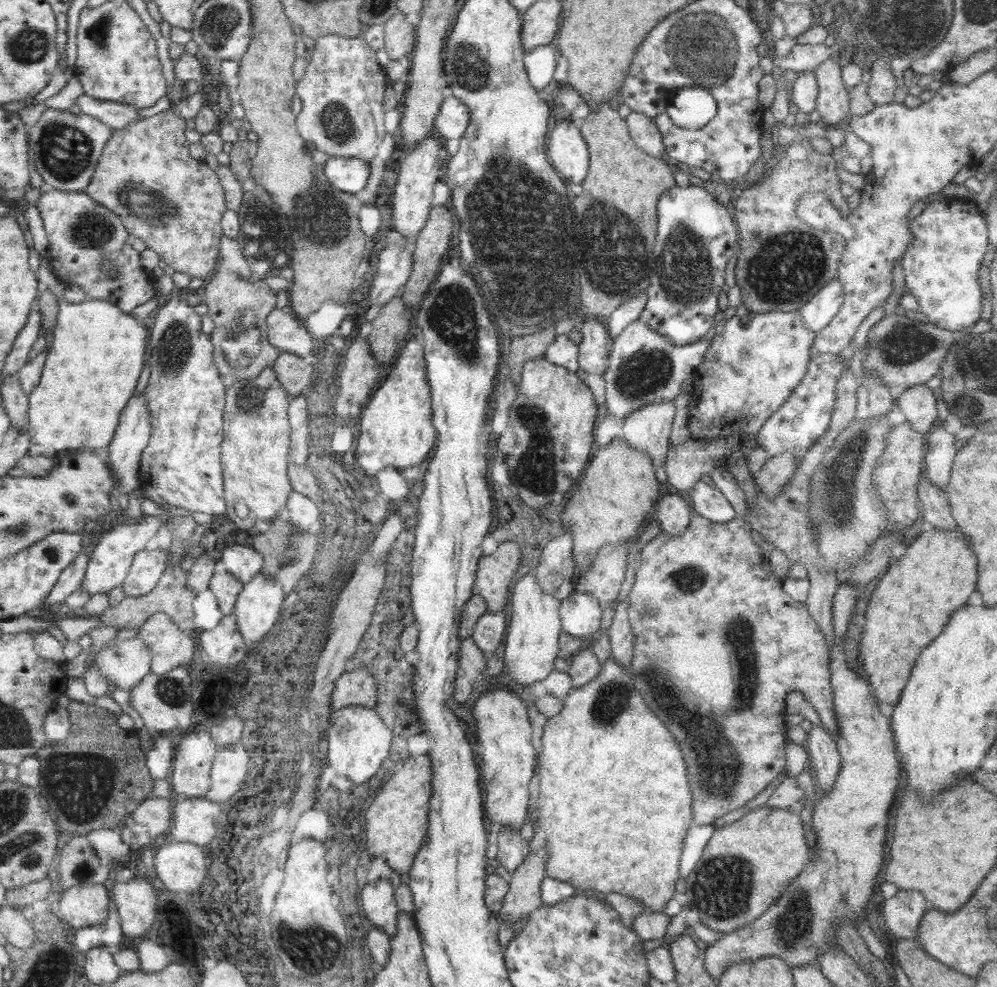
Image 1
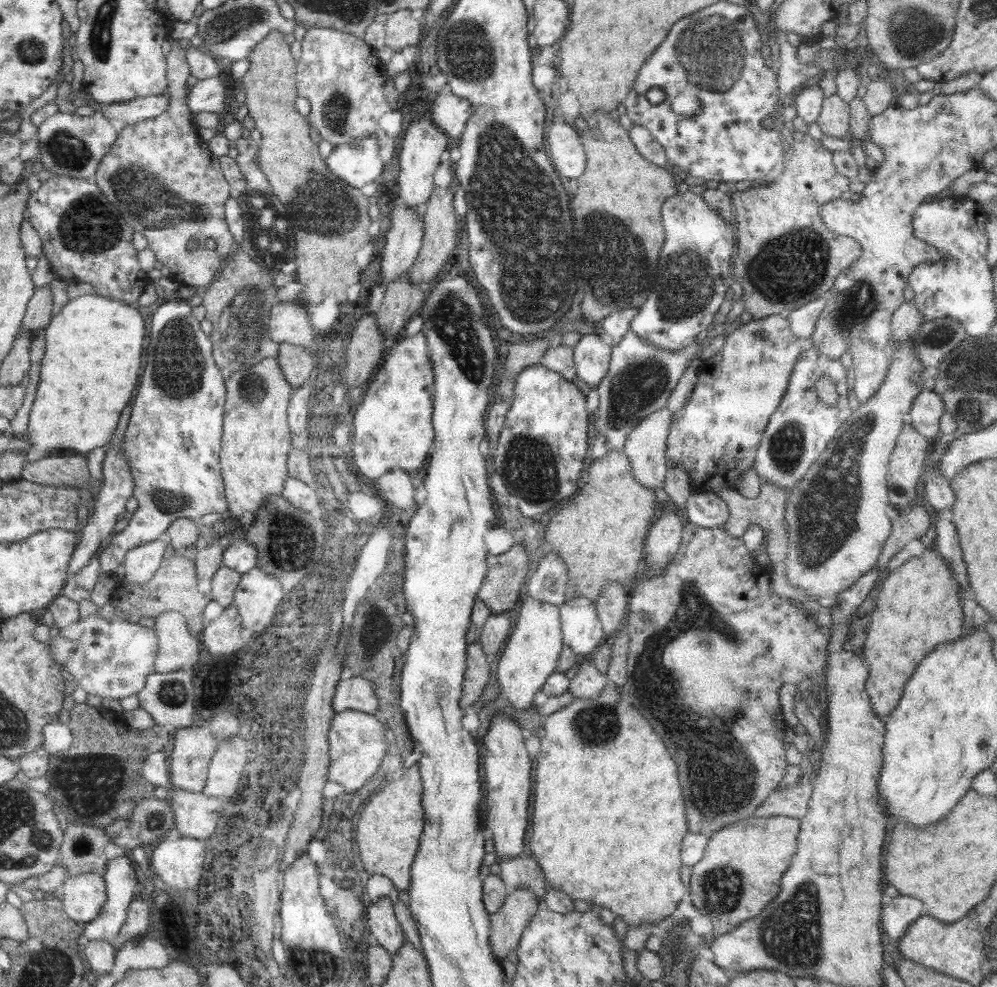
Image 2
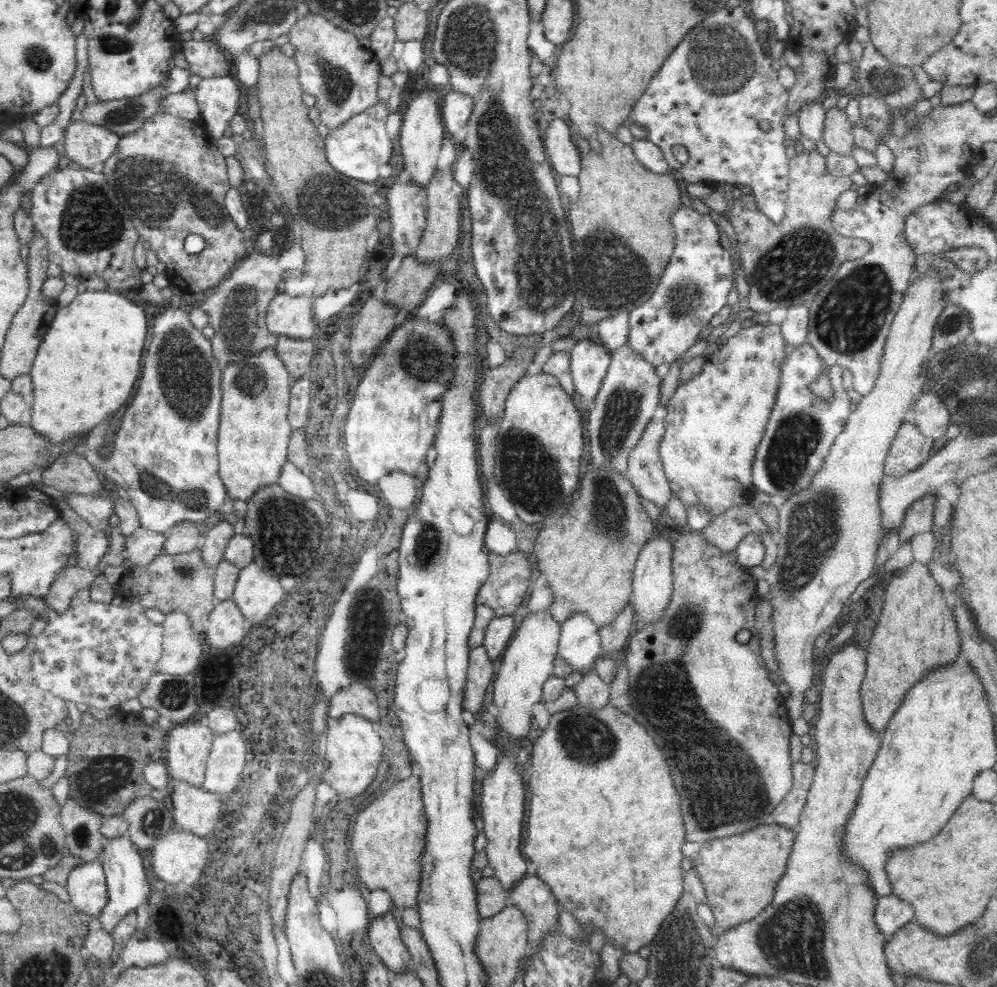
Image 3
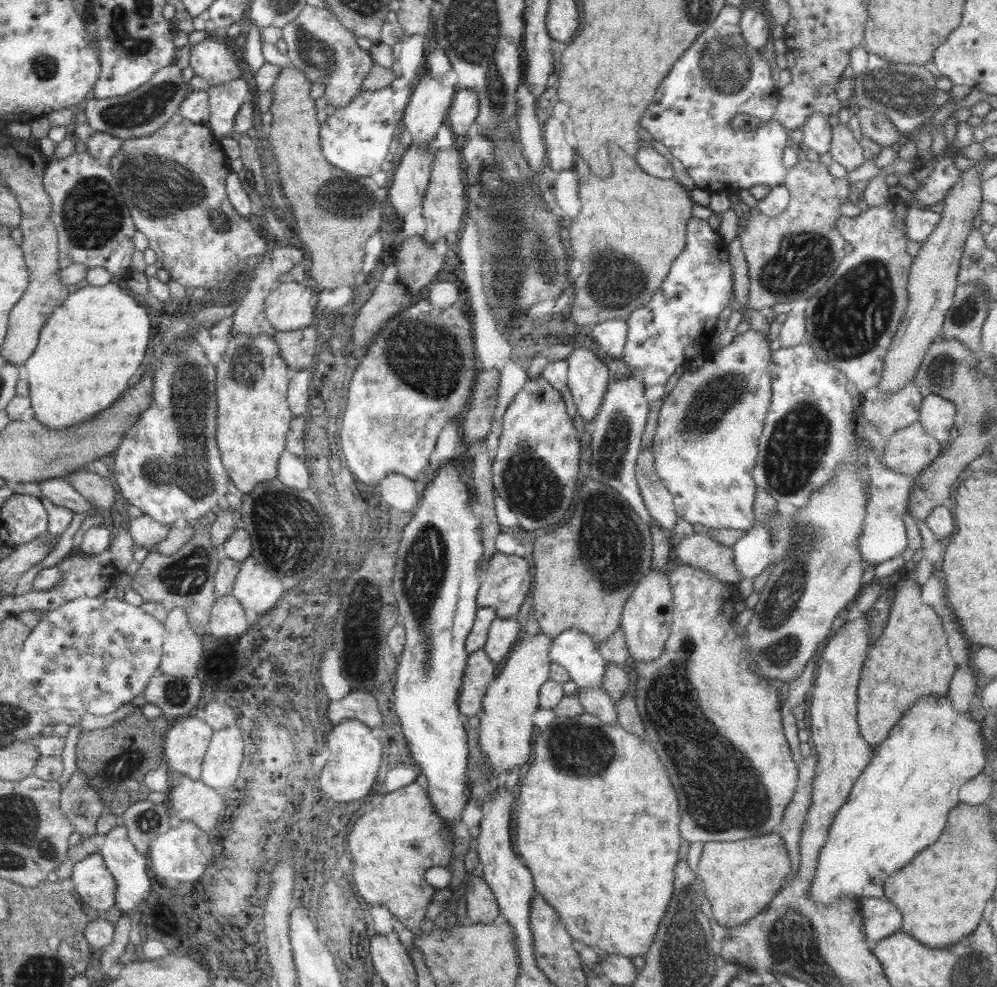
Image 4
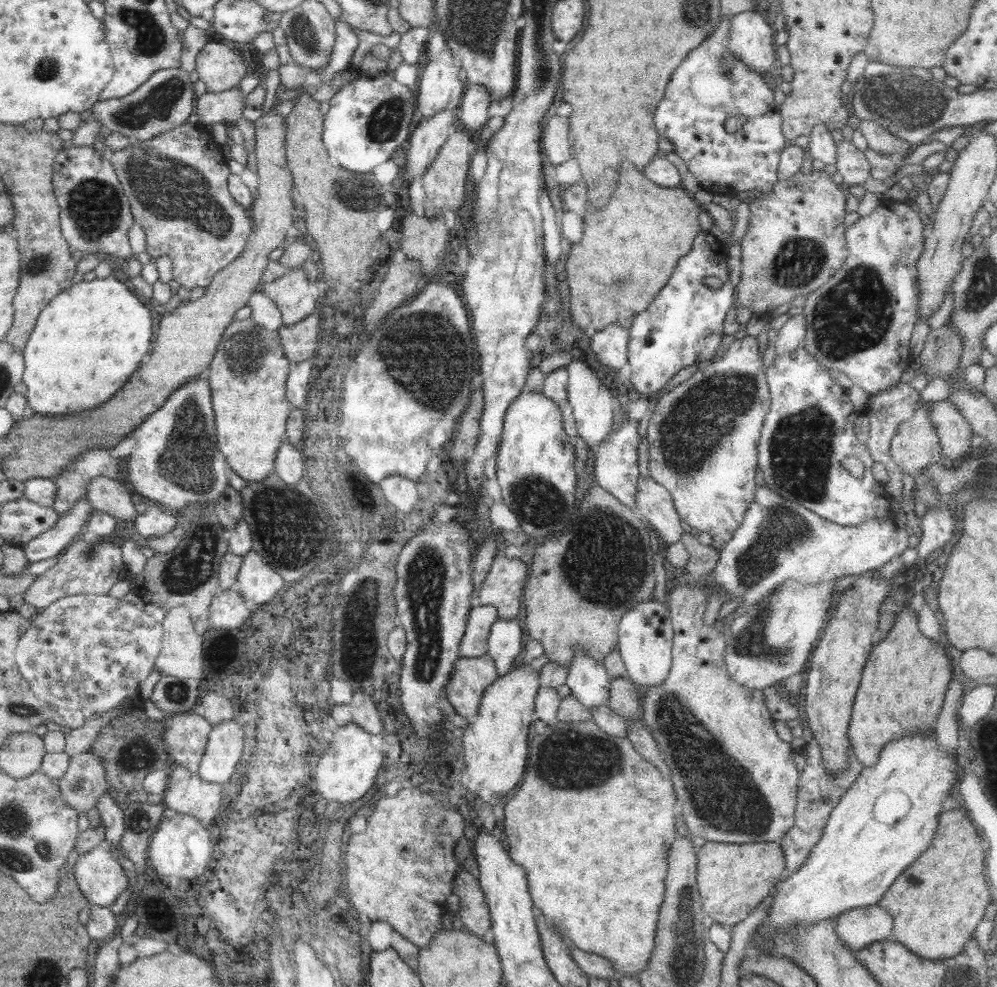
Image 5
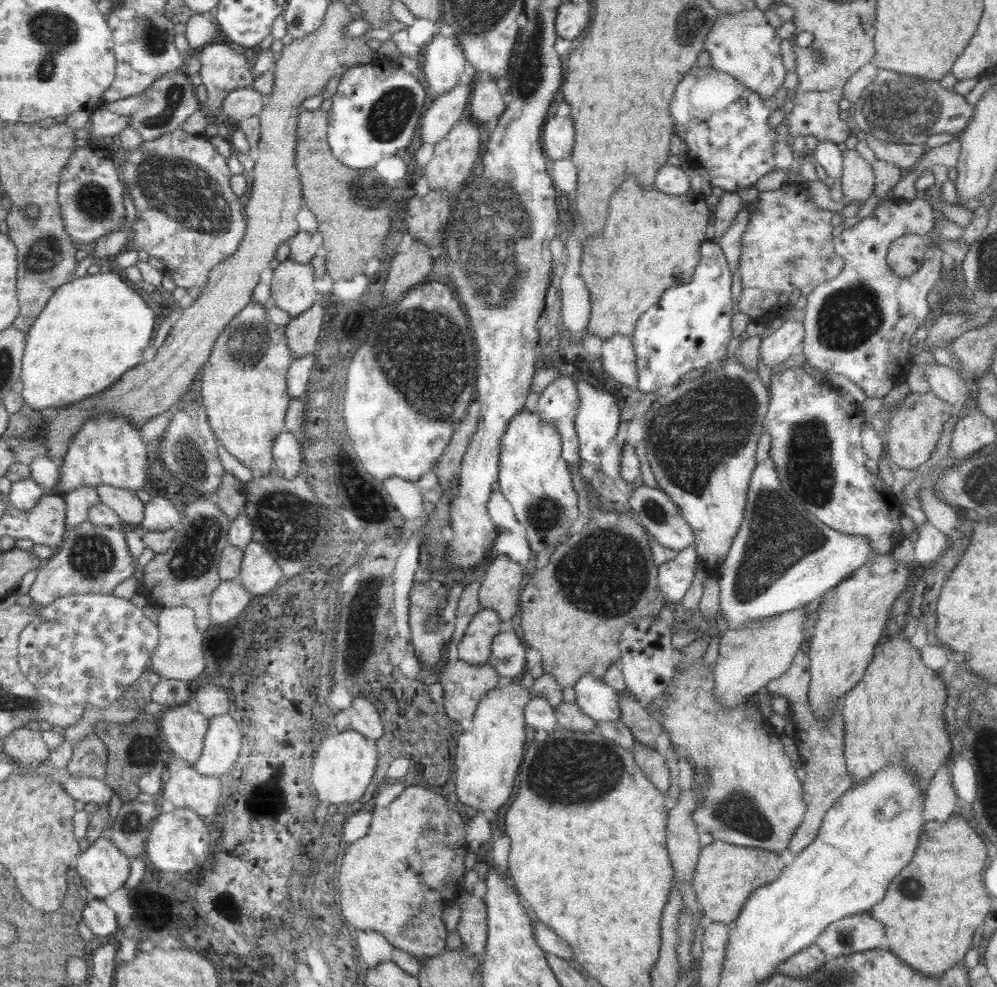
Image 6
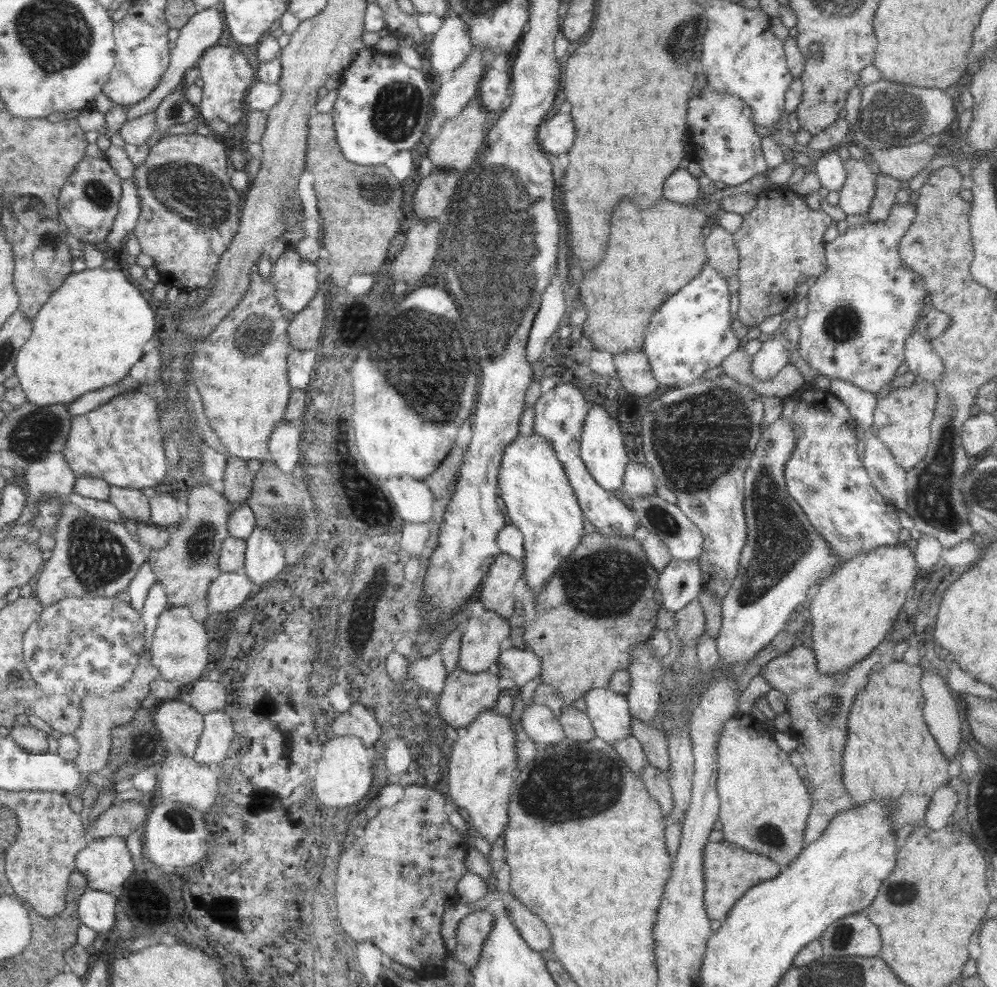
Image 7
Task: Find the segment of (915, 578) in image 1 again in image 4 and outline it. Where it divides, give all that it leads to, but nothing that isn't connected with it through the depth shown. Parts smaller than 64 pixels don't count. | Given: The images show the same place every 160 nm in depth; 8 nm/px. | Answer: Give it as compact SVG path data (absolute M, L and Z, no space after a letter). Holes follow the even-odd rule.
M907 574L896 582L894 608L882 636L868 649L857 690L857 721L862 738L876 748L898 722L904 708L920 698L918 694L946 695L958 667L947 643L941 618L922 601L920 587Z

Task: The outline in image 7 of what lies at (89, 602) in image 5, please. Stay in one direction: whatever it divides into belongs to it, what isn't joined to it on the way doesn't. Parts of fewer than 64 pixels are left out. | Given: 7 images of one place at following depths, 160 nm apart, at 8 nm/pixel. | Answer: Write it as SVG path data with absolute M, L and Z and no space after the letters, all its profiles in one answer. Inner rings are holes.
M67 597L47 606L38 615L38 618L34 620L28 627L28 630L23 636L23 660L25 661L26 668L30 672L32 679L34 679L41 689L52 696L71 696L76 695L83 699L87 694L93 694L94 696L108 696L113 692L116 692L126 684L134 673L134 668L138 664L139 656L143 653L143 647L147 646L147 640L145 638L145 624L142 620L141 613L132 608L132 605L127 602L120 601L117 597L113 598L77 598Z

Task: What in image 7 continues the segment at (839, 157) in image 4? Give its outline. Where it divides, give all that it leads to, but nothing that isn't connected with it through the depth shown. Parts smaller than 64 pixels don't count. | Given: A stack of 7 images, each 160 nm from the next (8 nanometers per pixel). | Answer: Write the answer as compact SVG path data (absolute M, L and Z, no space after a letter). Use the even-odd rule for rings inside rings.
M852 156L843 163L846 172L846 181L842 188L838 191L839 203L838 208L847 215L865 214L872 204L875 195L875 174L871 172L868 160L856 160Z

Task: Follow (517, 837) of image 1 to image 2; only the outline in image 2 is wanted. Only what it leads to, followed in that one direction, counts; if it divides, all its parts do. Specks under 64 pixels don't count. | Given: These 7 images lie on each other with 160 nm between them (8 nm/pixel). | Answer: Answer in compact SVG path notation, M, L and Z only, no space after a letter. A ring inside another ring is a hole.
M522 853L509 859L499 858L500 878L507 884L508 889L526 887L537 898L540 906L544 905L545 875L536 858Z

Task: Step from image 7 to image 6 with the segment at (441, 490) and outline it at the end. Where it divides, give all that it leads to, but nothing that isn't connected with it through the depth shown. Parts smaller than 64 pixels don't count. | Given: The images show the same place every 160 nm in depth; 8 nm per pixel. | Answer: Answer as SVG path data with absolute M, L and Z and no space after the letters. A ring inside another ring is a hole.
M469 413L460 420L460 428L458 432L454 432L454 440L450 440L438 464L440 484L458 477L464 453L467 451L472 435L476 432L476 423L477 417Z

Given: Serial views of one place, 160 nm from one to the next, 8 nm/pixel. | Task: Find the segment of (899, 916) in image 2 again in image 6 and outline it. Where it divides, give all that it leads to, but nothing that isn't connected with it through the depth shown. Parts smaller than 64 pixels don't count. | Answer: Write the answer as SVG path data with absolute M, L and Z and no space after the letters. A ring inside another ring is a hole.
M869 912L845 916L829 924L815 940L828 958L886 949L885 926Z

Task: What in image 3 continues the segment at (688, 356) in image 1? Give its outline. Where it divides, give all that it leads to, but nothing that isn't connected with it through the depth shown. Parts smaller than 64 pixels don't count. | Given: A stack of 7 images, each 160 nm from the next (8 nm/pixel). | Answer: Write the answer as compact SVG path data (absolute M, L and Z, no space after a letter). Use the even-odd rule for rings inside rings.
M630 345L611 351L611 363L587 420L585 435L590 440L588 449L592 467L612 469L625 478L628 454L640 440L640 435L659 406L660 386L655 366L634 352Z

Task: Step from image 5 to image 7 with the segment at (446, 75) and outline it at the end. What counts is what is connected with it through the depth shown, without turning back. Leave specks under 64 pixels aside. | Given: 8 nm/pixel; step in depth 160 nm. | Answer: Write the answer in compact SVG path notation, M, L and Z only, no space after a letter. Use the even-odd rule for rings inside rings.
M448 13L424 51L428 53L432 68L441 76L445 72L452 74L456 68L462 67L472 48L472 38L466 23Z

